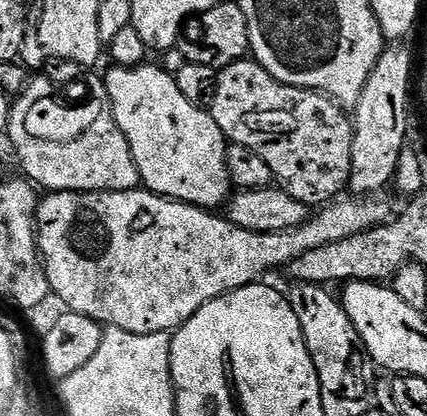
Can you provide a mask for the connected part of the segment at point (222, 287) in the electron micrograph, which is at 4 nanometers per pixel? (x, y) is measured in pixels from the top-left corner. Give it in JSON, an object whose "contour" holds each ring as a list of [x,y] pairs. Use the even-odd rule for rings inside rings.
{"contour":[[[144,187],[128,189],[127,191],[115,191],[114,193],[54,193],[40,198],[37,207],[37,249],[41,253],[41,259],[45,267],[45,274],[49,280],[49,288],[54,298],[65,304],[64,308],[71,313],[87,315],[95,319],[102,327],[112,327],[122,329],[135,335],[151,335],[152,333],[169,333],[176,331],[190,321],[211,299],[223,296],[236,289],[241,289],[244,285],[251,285],[262,280],[264,273],[269,273],[272,269],[281,270],[287,267],[299,255],[307,255],[307,251],[315,251],[315,247],[327,247],[327,243],[339,243],[339,239],[351,239],[351,235],[365,233],[369,229],[374,229],[376,225],[386,224],[394,216],[393,205],[385,198],[384,192],[372,195],[349,195],[344,199],[334,199],[320,210],[318,215],[310,216],[308,221],[302,225],[291,227],[287,231],[278,233],[256,233],[240,229],[239,226],[231,224],[224,216],[216,217],[216,212],[208,209],[201,209],[198,205],[189,205],[186,201],[171,201],[168,197],[160,197],[158,193],[150,193]]]}

